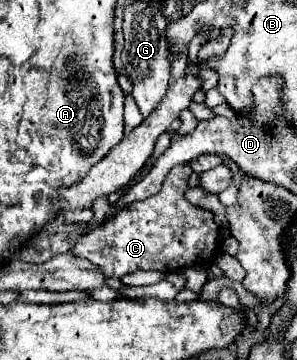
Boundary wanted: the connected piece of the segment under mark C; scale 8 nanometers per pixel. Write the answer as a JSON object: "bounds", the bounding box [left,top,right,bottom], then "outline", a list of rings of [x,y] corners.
{"bounds":[69,165,219,279],"outline":[[[189,165],[173,167],[157,195],[129,203],[103,227],[81,235],[69,253],[91,261],[103,275],[117,279],[137,269],[167,273],[187,265],[213,263],[219,247],[219,227],[211,211],[199,209],[183,197],[189,189],[187,179],[191,173]]]}

